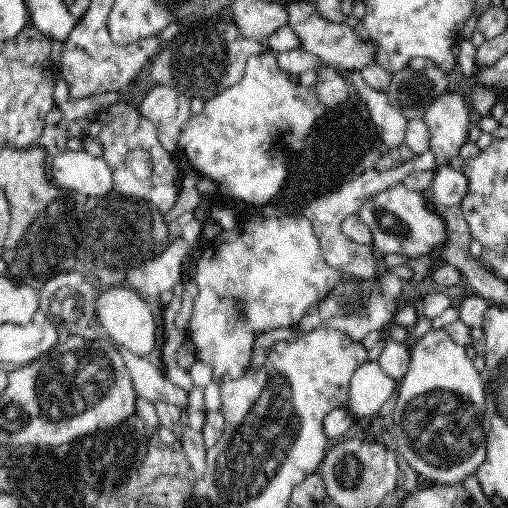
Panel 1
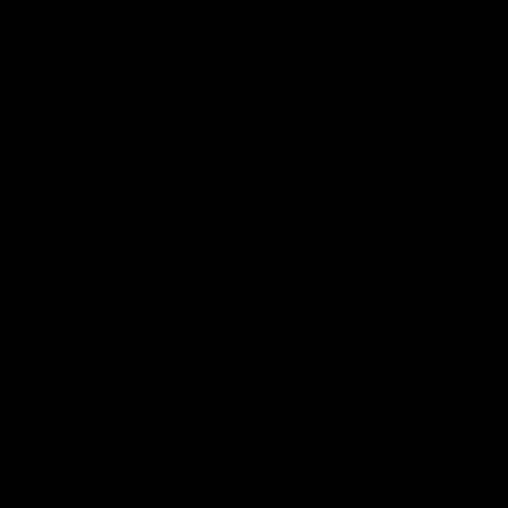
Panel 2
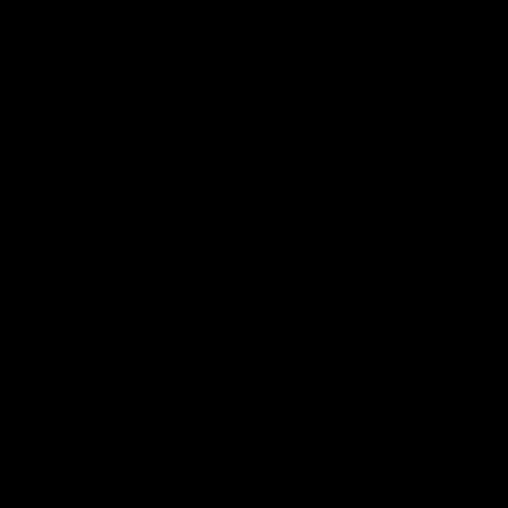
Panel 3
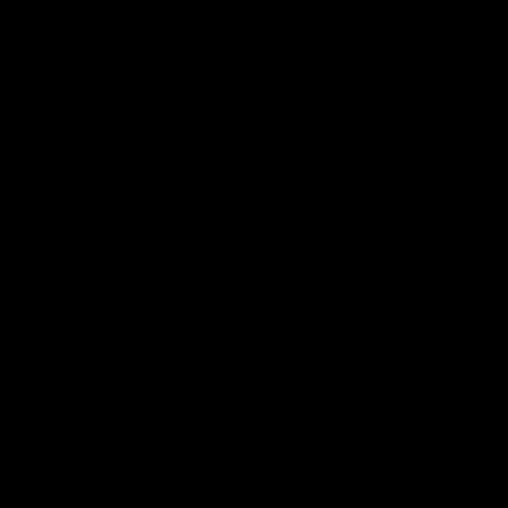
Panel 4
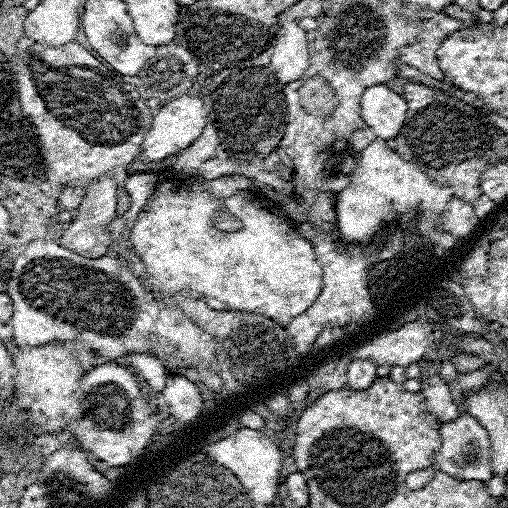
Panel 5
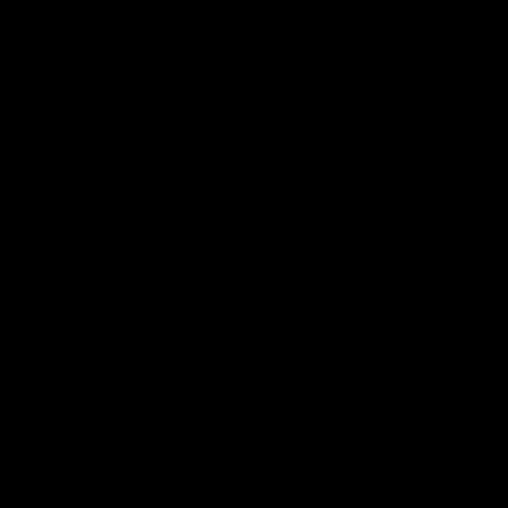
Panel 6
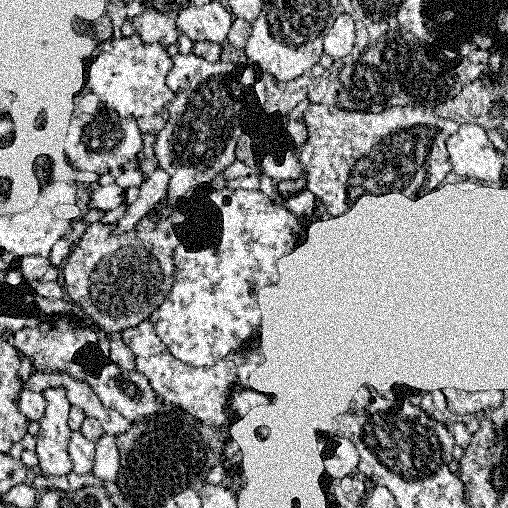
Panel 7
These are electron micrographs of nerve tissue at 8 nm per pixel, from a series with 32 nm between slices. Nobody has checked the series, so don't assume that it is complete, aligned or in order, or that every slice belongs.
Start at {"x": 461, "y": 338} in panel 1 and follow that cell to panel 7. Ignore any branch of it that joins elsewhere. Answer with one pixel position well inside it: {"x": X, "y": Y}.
{"x": 32, "y": 268}

